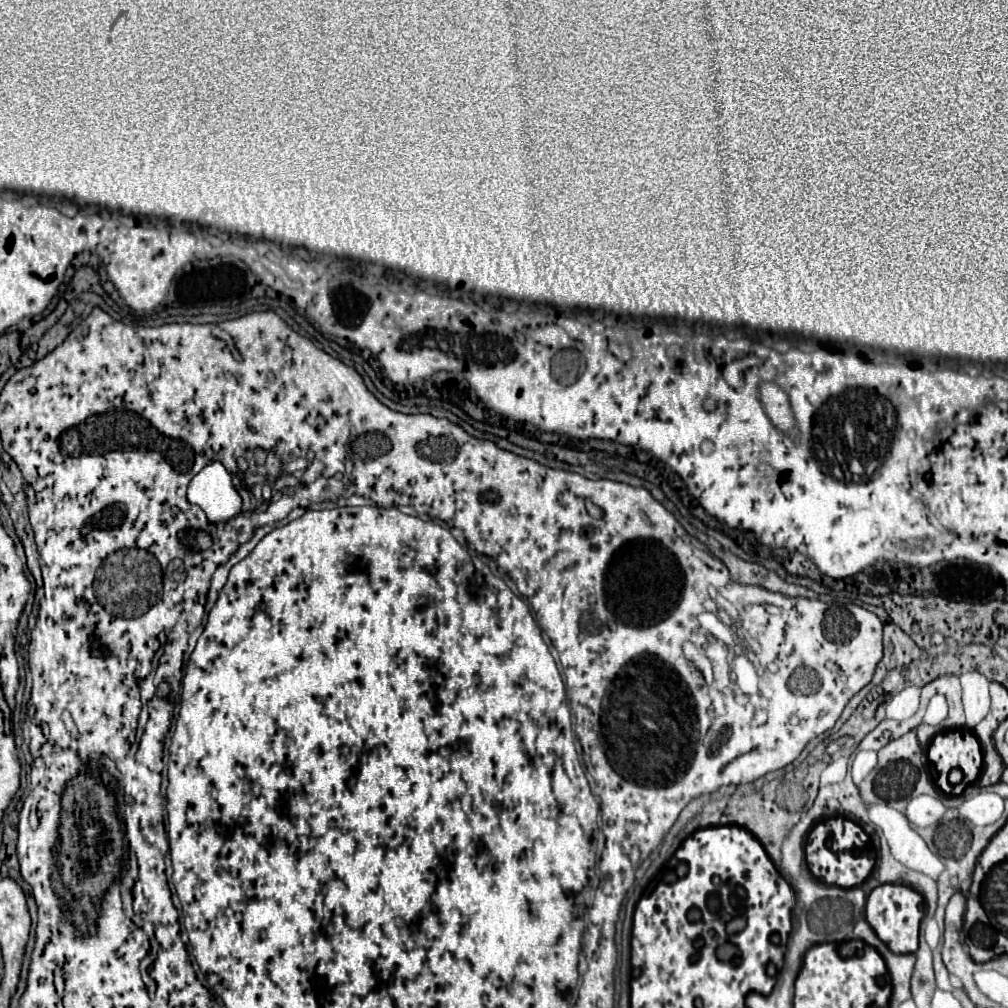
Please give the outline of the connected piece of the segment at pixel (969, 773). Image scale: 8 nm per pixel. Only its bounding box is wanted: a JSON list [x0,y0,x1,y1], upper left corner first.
[927,729,982,795]

